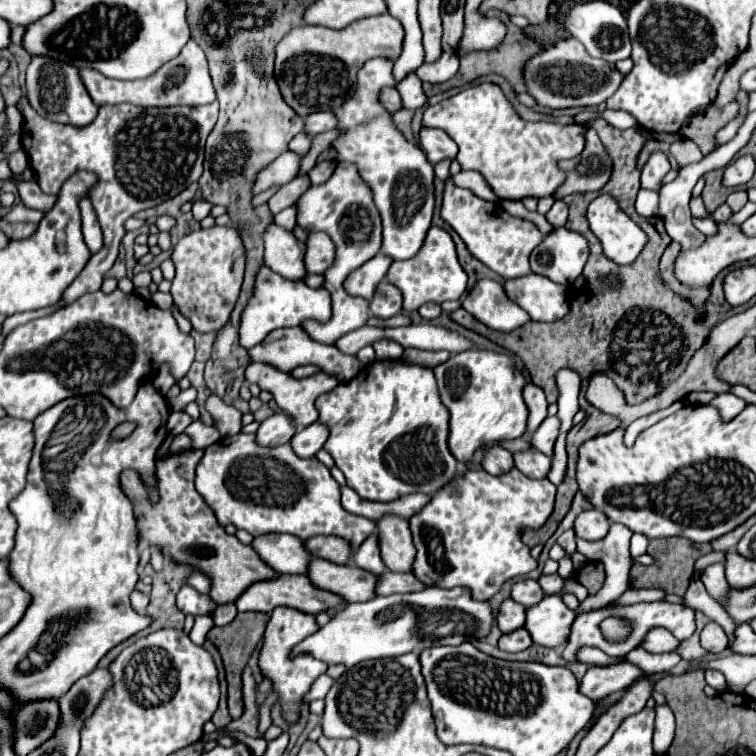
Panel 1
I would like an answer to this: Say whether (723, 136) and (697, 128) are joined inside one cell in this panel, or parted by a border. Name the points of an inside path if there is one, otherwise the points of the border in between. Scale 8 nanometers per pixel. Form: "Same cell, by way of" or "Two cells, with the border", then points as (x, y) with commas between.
Two cells, with the border (718, 145), (718, 143), (716, 143), (717, 132), (719, 130), (722, 130), (731, 120), (734, 120), (736, 117), (738, 117), (738, 115), (742, 113)

